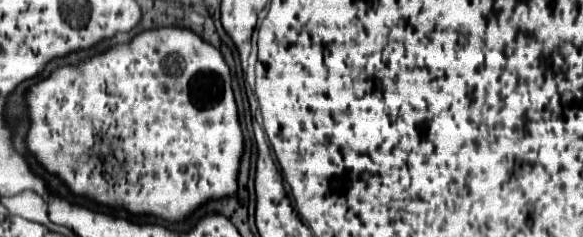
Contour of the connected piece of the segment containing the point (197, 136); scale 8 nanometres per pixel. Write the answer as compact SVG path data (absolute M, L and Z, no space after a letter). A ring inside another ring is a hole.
M165 27L165 29L157 29L157 31L143 31L131 43L111 47L95 61L93 59L83 61L77 67L71 67L71 65L59 67L55 73L51 73L49 79L31 87L31 91L27 95L27 103L29 103L31 121L33 121L31 131L29 131L29 149L37 155L39 163L49 173L59 175L59 178L75 195L87 195L87 197L95 199L98 204L106 205L114 211L127 209L133 217L138 219L149 213L163 221L181 221L181 219L189 217L205 201L237 193L237 171L239 171L239 161L241 161L241 153L243 153L243 135L241 135L241 127L237 121L237 105L235 105L233 91L231 91L229 67L219 49L215 49L213 45L209 45L207 41L203 41L199 35L195 35L189 29ZM97 135L110 146L110 151L104 157L104 161L97 161L97 157L93 153L93 141Z

